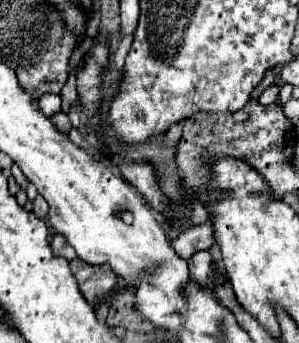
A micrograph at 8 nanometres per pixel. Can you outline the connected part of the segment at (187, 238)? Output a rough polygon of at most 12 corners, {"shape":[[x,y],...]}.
{"shape":[[211,221],[181,231],[171,245],[189,259],[213,245]]}

